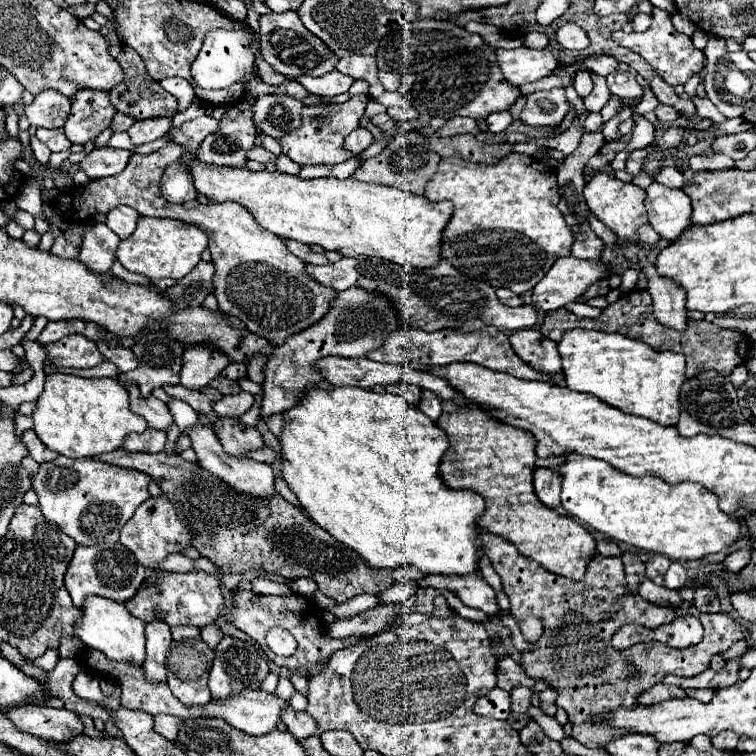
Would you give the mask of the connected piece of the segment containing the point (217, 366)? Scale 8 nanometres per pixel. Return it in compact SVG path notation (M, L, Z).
M188 345L184 349L180 383L190 389L206 387L230 363L228 355L210 345Z

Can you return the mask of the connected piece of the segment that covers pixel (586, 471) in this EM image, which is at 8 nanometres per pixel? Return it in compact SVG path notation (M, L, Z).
M568 455L560 465L558 473L562 475L562 507L568 515L576 517L580 523L632 547L660 553L670 559L702 559L708 553L718 553L734 545L740 535L740 523L718 509L716 495L708 493L702 485L680 483L668 485L658 477L634 477L612 469L604 461L594 461L592 457Z

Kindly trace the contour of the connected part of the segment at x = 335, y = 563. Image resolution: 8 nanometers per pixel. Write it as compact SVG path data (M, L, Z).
M124 449L102 453L94 457L108 465L136 469L150 475L172 501L180 521L194 533L192 547L206 559L218 565L224 573L274 573L282 577L310 577L318 589L336 599L348 601L366 591L382 593L394 583L418 581L424 577L416 567L404 565L398 569L372 569L356 551L338 543L330 533L312 523L300 507L288 503L278 493L268 499L238 493L198 463L184 461L180 455L170 453L130 453Z

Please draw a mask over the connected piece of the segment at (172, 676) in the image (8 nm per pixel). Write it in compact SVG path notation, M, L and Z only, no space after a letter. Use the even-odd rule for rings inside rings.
M182 639L172 641L166 653L166 683L170 691L184 703L184 705L206 705L212 695L208 689L208 673L214 661L214 651L202 639Z

